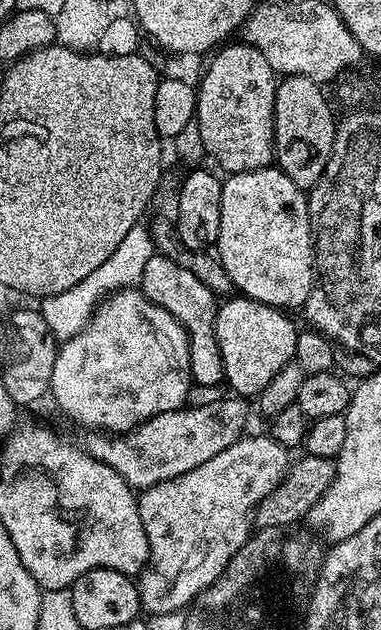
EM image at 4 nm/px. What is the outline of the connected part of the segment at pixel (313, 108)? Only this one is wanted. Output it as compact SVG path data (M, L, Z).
M303 74L285 75L274 88L274 162L304 192L324 176L336 136L336 113L322 90L323 83Z

